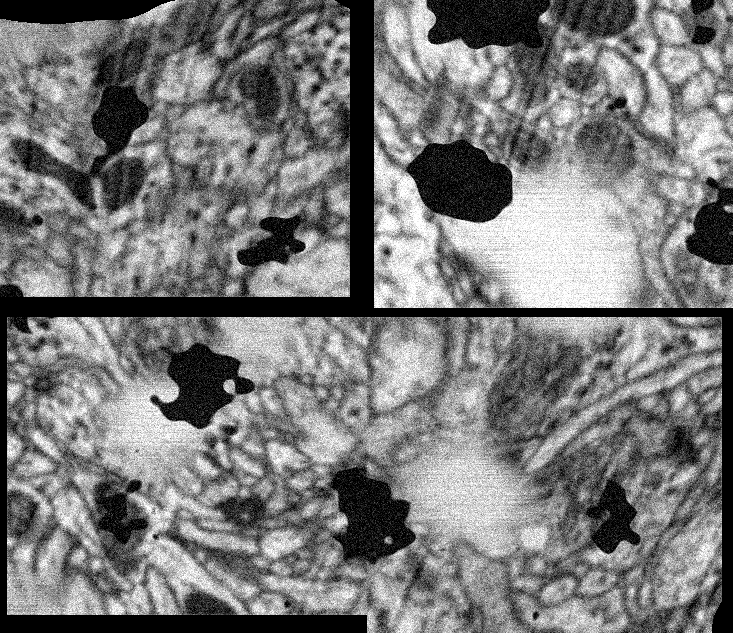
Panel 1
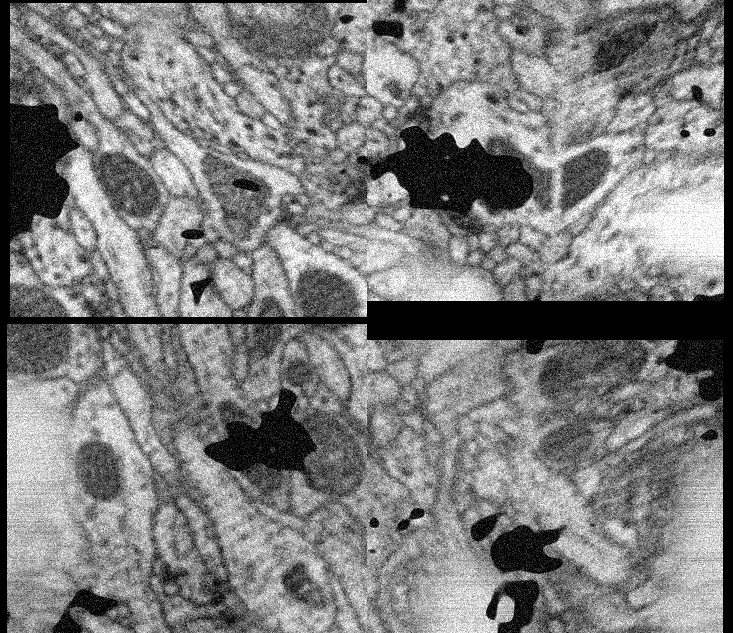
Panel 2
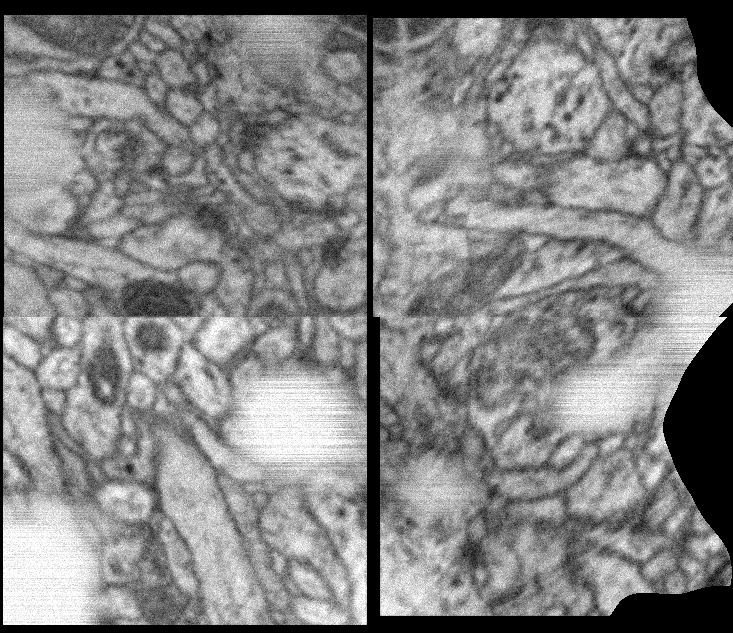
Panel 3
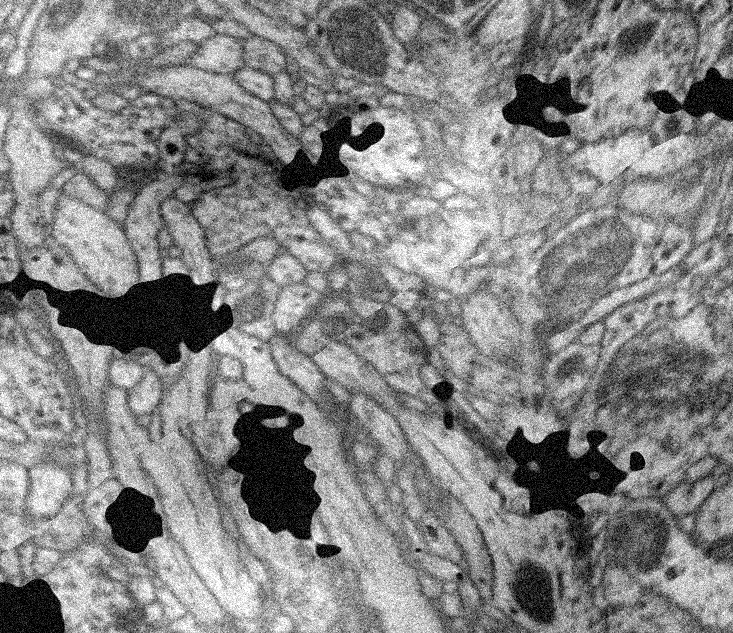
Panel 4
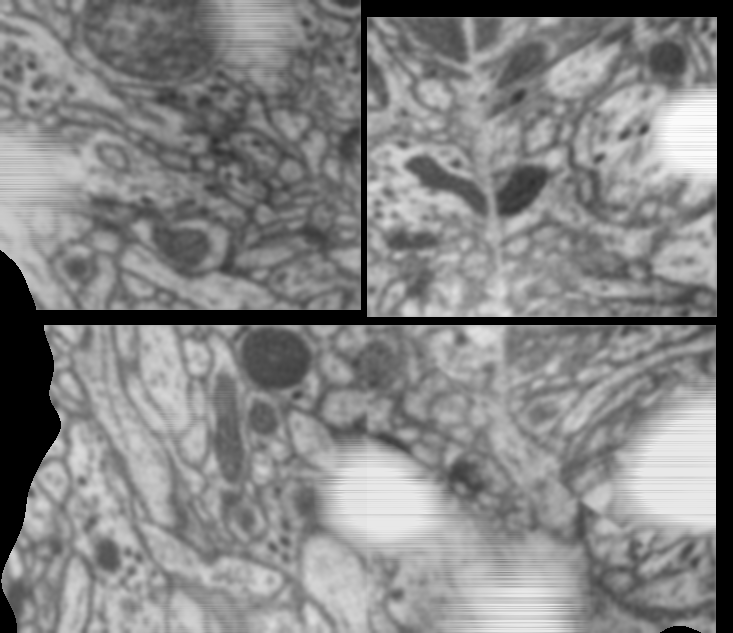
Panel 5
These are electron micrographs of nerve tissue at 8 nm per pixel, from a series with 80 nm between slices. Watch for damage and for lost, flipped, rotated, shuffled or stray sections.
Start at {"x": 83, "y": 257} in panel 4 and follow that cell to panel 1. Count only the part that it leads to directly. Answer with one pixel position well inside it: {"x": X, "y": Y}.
{"x": 529, "y": 149}

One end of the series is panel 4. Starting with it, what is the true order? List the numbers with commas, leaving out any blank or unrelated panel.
4, 3, 5, 1, 2

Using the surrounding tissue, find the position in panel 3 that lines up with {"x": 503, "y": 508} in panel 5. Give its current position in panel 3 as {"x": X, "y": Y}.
{"x": 390, "y": 442}

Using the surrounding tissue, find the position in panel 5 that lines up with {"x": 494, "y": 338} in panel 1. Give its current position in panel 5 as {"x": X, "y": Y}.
{"x": 508, "y": 301}

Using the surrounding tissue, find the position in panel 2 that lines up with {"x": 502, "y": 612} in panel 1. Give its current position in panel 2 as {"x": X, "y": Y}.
{"x": 591, "y": 616}

